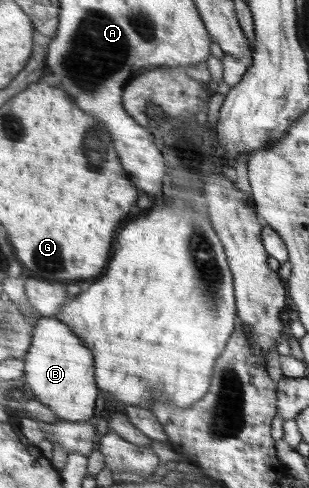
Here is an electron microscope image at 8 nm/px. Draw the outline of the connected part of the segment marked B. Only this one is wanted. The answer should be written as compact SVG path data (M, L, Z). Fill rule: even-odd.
M41 316L36 323L32 345L24 355L23 385L29 387L35 400L54 411L64 421L87 421L99 411L99 389L93 379L93 355L81 337L65 322L54 316Z

